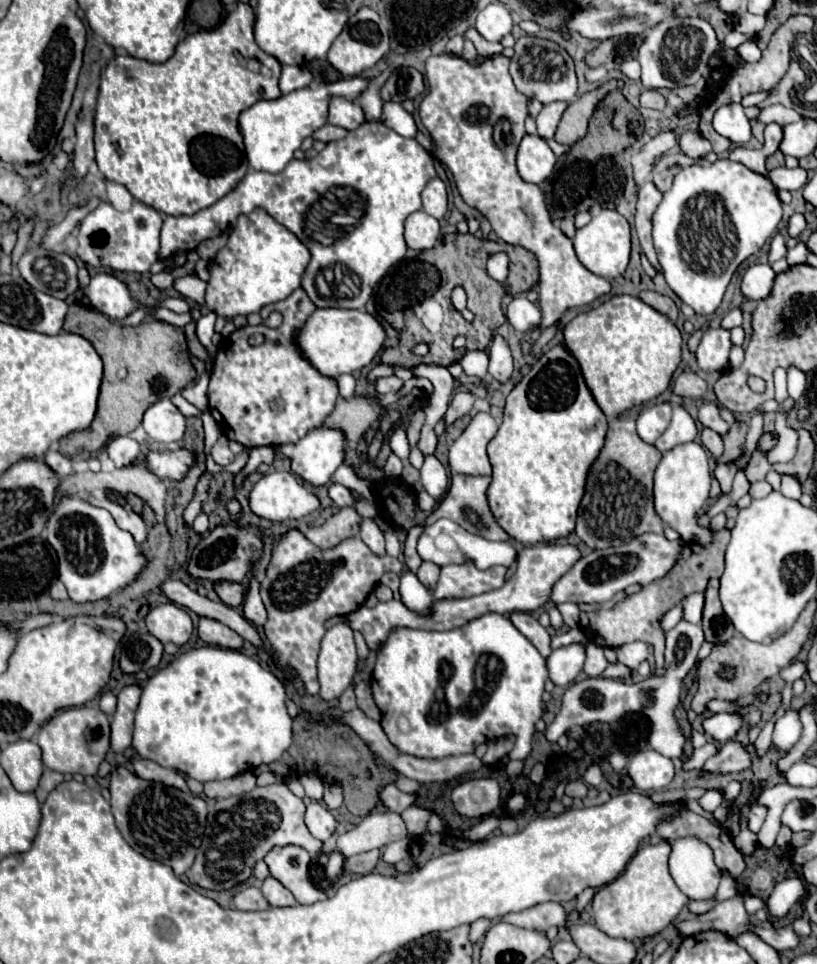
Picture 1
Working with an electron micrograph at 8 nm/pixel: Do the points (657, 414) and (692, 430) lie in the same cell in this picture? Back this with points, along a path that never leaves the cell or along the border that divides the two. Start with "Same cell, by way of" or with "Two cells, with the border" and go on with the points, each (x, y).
Two cells, with the border (654, 444), (664, 434), (664, 431), (666, 431), (668, 425), (670, 424), (673, 411), (672, 403)

